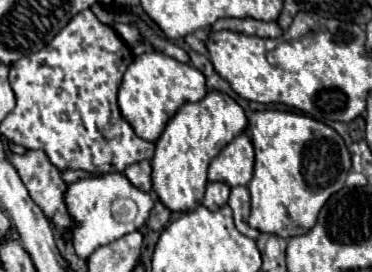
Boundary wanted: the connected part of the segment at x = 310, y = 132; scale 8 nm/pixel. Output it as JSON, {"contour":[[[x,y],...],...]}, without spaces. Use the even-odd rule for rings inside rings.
{"contour":[[[287,110],[253,112],[249,118],[249,136],[255,148],[255,174],[247,186],[251,192],[249,226],[259,232],[275,234],[281,238],[293,238],[309,232],[317,222],[317,214],[323,204],[333,192],[345,186],[345,178],[351,170],[351,156],[343,138],[327,124],[313,120],[305,114]]]}

